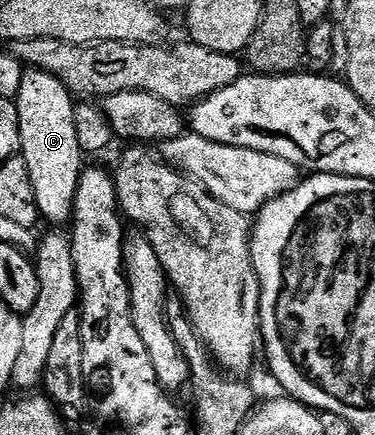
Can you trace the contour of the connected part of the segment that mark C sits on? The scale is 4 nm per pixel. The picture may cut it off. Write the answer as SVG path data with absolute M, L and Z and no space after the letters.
M27 69L16 102L20 113L20 154L32 176L39 216L45 222L47 219L50 225L69 224L74 218L76 189L84 170L80 141L76 141L75 96L56 77L52 77L52 73Z

